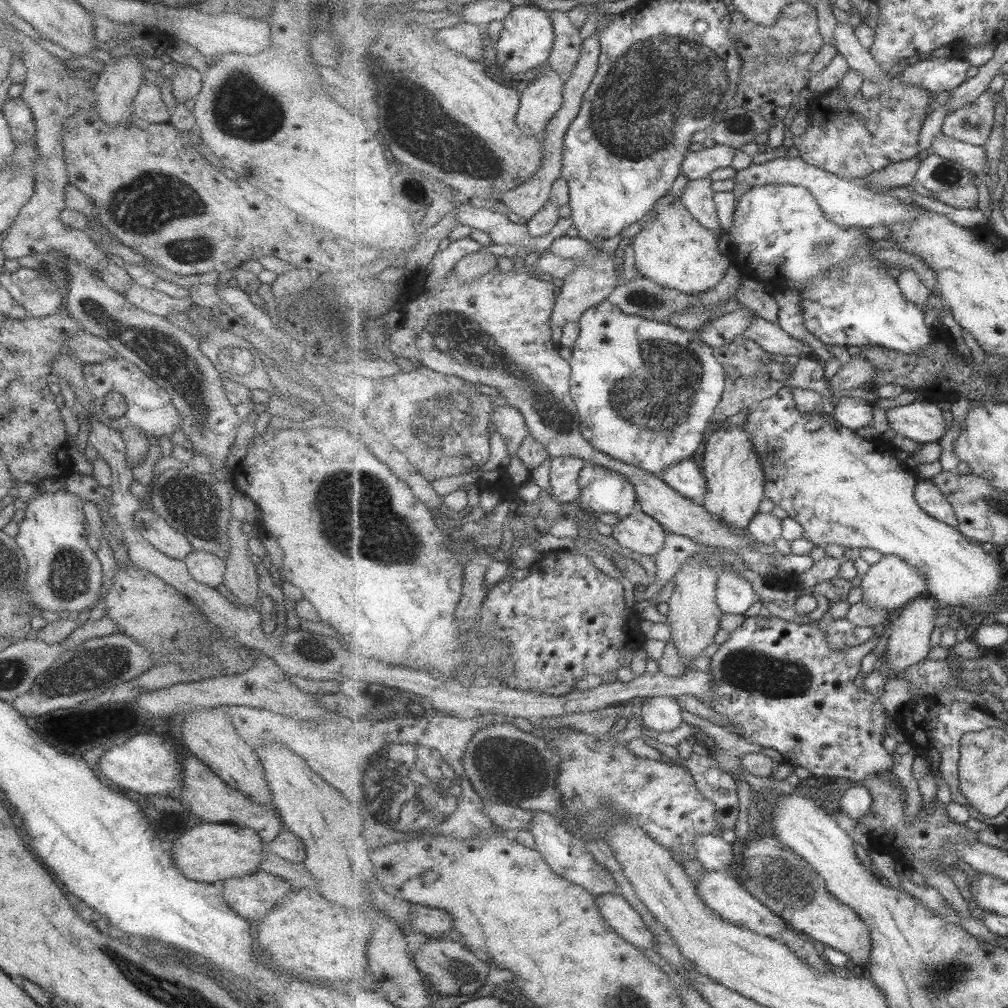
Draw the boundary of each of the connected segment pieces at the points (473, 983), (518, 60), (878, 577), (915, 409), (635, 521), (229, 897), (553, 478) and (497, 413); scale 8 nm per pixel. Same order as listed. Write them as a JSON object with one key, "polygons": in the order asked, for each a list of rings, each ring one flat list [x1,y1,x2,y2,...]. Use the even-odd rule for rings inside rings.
{"polygons":[[[451,935,425,941,415,951,415,962,420,972,428,977,439,994,447,994,447,996,471,994,471,992,483,988,485,978,489,978,489,974,491,974,489,962,483,962,481,958,477,958,471,952,471,948,467,947,459,938]],[[519,5,503,21,503,28,497,40,496,62,505,72,523,74,527,70,541,69,548,65,554,50,556,32,547,11,532,5]],[[884,555,878,563,872,565,863,577,863,601,876,609,885,609,895,615,918,596,928,592,927,575,911,566,897,555]],[[918,398,909,405,888,409,886,418,897,435,920,444,939,442,947,432,941,408,928,399]],[[637,504,633,512,613,525,612,537,621,547,653,558,665,546,667,532,651,515,645,514]],[[261,870,227,879,222,884,225,902,249,920,263,918,289,892,289,884,283,878]],[[564,456,561,458,549,458,549,485,550,496,556,502,579,502,581,490,578,478,585,466,582,459]],[[505,405,495,408,490,420,495,423,497,431,503,435,509,453,518,455,517,450,519,450,521,443,531,435,522,412,516,407]]]}

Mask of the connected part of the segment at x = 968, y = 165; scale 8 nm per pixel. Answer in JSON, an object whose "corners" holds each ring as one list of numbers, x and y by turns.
{"corners":[[940,132,933,138,929,148,933,154,938,154,951,163,960,163,975,176,986,179,987,152,984,147,949,138]]}

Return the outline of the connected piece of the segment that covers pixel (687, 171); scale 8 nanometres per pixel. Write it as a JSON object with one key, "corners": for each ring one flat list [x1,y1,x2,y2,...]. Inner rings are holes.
{"corners":[[717,145,703,148,700,151,690,151,682,166,683,175,689,181,705,179,708,174,719,170,719,168,729,168,735,158,735,147]]}

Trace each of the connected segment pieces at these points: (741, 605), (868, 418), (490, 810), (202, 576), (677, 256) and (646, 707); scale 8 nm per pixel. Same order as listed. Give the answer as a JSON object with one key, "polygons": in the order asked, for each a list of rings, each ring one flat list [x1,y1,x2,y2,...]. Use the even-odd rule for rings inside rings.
{"polygons":[[[721,569,720,579,718,582,718,605,721,607,721,610,724,614,745,614,751,606,753,606,753,602,756,602,758,599,755,589,753,585,743,578,738,573,736,576,733,573,724,572]],[[840,398,834,412,834,418,849,430,857,431,873,422,873,406,861,398]],[[483,800,484,811,494,820,494,823,508,832,530,830,534,822,534,811,525,810,509,804,497,804]],[[191,551,183,560,187,572,201,584,215,587,222,583,224,560,214,554,203,551]],[[670,192,641,221,642,229,635,235,632,245,636,252,636,266,643,277,650,278,663,288,682,290,696,297,717,286,725,278,732,260,719,251,719,236,690,213,681,197]],[[659,695,642,700,642,721,653,732,672,732,683,722,681,706,674,696]]]}

